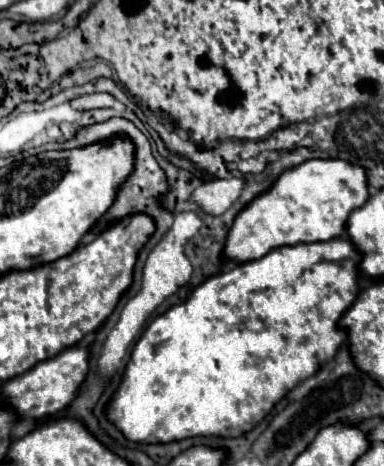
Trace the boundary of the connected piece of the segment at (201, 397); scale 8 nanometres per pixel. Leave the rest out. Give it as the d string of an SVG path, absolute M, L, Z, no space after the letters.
M334 238L328 242L316 242L316 244L298 244L298 246L280 246L270 250L266 256L250 262L236 264L234 268L210 276L206 282L202 282L192 296L184 304L172 306L166 314L158 316L152 320L152 324L146 328L142 338L136 342L132 350L132 358L126 366L124 372L124 382L114 394L112 404L108 406L108 418L122 430L122 434L128 440L134 442L172 442L172 440L182 440L190 436L240 436L244 432L250 432L272 408L274 404L284 398L294 386L304 382L306 378L314 376L324 362L330 362L342 342L348 338L348 332L340 328L338 320L340 316L352 306L356 296L360 294L360 276L356 276L356 264L360 264L360 252L348 244L344 238Z

